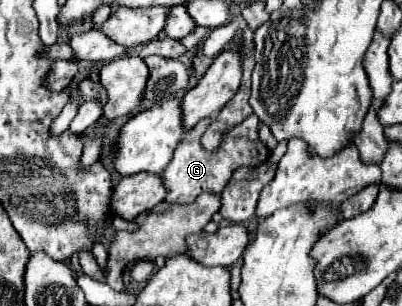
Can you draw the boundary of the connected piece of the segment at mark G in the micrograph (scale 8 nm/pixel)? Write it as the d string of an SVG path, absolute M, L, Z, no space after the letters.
M251 114L251 118L245 118L239 126L233 126L231 130L227 130L227 138L223 138L223 146L219 146L219 150L213 150L213 152L203 150L201 146L201 136L209 128L209 124L211 124L211 118L203 118L201 122L195 124L195 128L185 132L183 140L179 142L173 160L163 172L163 184L169 188L167 202L191 204L201 192L207 192L207 190L221 192L227 186L233 170L241 166L259 166L269 158L269 148L263 146L263 142L257 136L259 118L255 118L255 114Z

